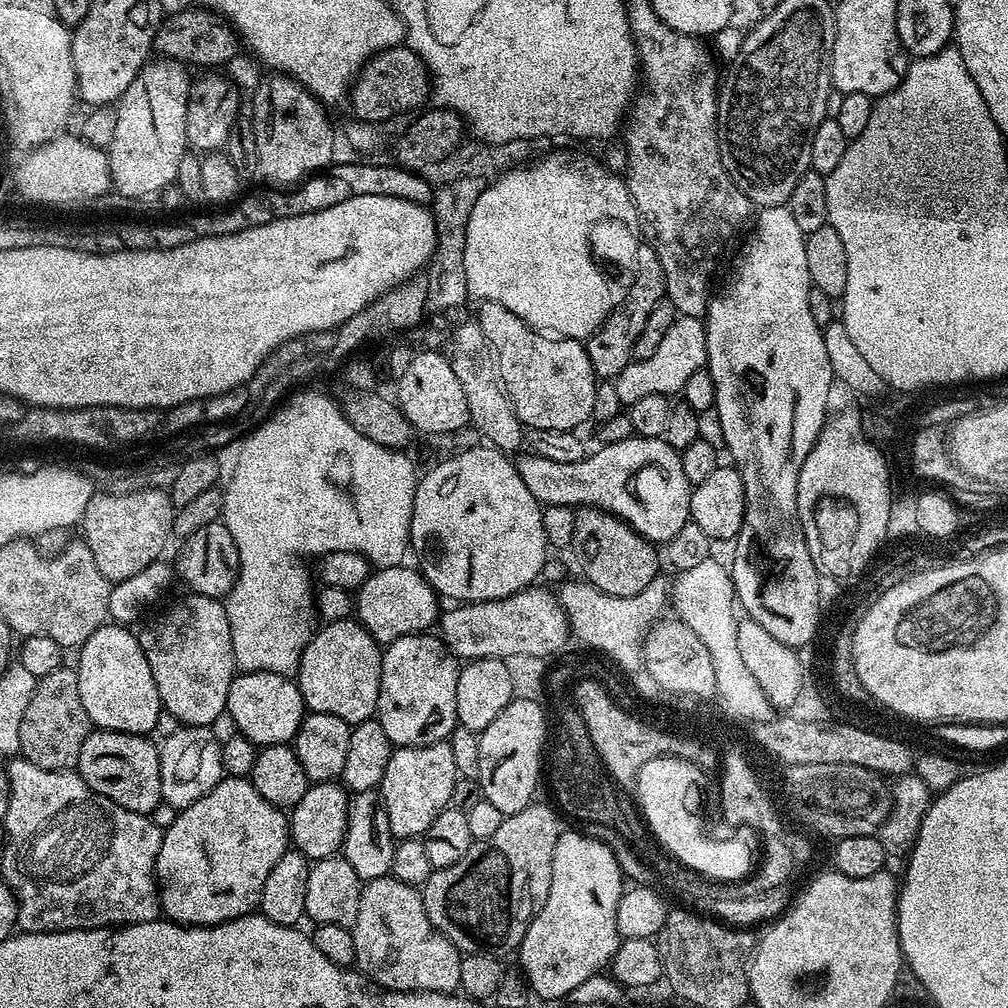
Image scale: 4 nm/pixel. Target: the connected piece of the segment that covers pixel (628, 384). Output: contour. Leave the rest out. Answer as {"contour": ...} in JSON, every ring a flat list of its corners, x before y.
{"contour":[[677,315,676,320,666,330,666,338,658,342,658,350,645,360,633,360,615,377,616,396,621,405,629,406,647,395,662,395,667,397,670,392,679,393,683,389,686,378,700,368,705,367,708,355,704,342,704,326,701,317]]}

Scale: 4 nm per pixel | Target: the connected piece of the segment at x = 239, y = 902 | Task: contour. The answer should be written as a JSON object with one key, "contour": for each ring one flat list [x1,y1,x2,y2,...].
{"contour":[[225,775,198,802,179,809,173,824,163,829,154,873,163,915,177,924,207,926,255,913,266,877,274,870,274,862,289,848,289,817,266,802,249,777]]}

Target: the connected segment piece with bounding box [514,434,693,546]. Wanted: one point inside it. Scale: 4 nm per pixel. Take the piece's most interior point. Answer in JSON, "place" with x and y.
{"place":[639,480]}

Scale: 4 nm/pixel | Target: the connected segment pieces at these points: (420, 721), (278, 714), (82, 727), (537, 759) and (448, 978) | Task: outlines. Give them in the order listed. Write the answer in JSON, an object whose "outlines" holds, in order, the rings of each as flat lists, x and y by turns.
{"outlines":[[[432,634,400,636,383,649,380,658,380,693,376,710,382,730,386,730,386,738,390,738,394,746,421,748,424,744,438,744,447,741,458,727,456,683,460,677,461,665,439,635,428,635]],[[241,671,232,677,232,685,228,691,226,714,236,723,237,733,245,736,251,744,288,744,295,741,296,732,306,715,306,705,300,693,299,683,295,679,278,672,246,672]],[[61,666,37,679,30,706,22,717,20,752,23,759,39,768,51,772,72,770,78,762,82,742,86,742,93,728,92,719,86,714,86,706,82,706,82,694,78,694,78,674,75,667]],[[513,698,486,726,486,730,479,733,478,740,478,767,480,789,484,792,484,799,494,805,497,810,502,810,504,817,510,814,518,814,528,804,533,803,536,787,540,784,540,763,544,760,544,739,548,736,548,720,544,717,544,708,536,700,520,700]],[[389,874,367,881,360,889,358,918,351,926,356,951,355,967,373,984,389,992,455,993,462,978,462,953,441,934,426,914,419,887,407,884]]]}

